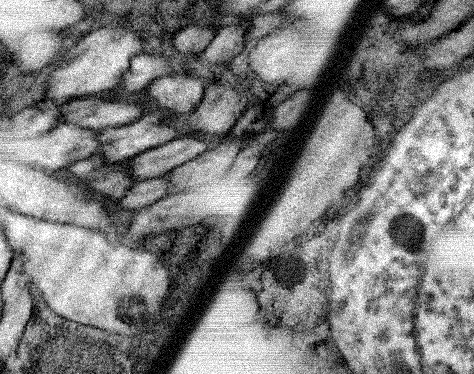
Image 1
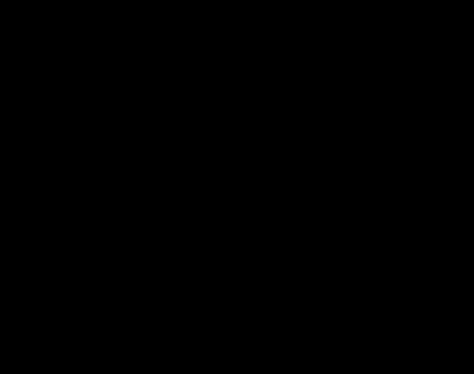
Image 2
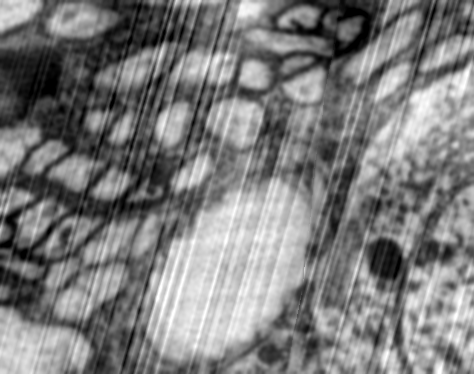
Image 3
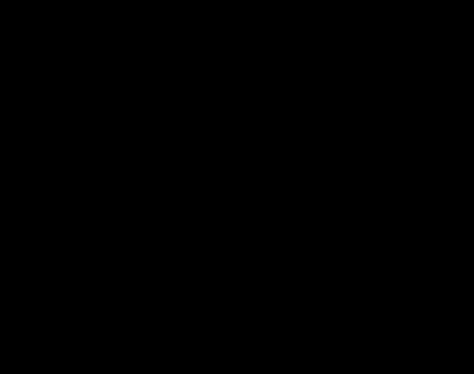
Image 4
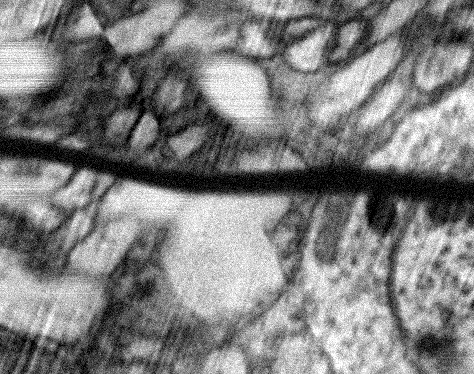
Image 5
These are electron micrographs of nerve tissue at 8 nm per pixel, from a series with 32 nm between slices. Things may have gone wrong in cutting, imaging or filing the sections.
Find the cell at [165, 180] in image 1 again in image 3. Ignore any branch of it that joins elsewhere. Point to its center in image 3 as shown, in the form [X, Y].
[60, 273]

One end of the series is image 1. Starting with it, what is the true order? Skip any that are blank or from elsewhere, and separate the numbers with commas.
1, 3, 5

